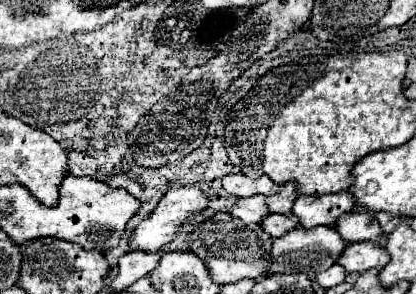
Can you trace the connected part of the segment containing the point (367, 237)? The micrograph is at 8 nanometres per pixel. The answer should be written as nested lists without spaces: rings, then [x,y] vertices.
[[[359,211],[359,213],[343,213],[337,223],[335,223],[337,233],[341,235],[343,241],[379,241],[383,231],[377,225],[375,217]]]

